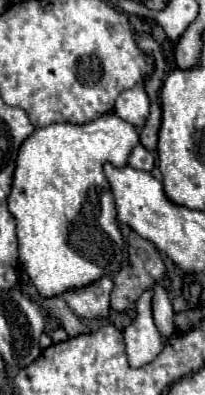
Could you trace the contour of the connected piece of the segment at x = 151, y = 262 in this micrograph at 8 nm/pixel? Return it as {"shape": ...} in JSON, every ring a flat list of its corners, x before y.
{"shape":[[129,233,129,263,113,277,111,309,123,311,139,299,139,295,151,289,157,281,165,277,165,265,159,257,155,245,137,233]]}

